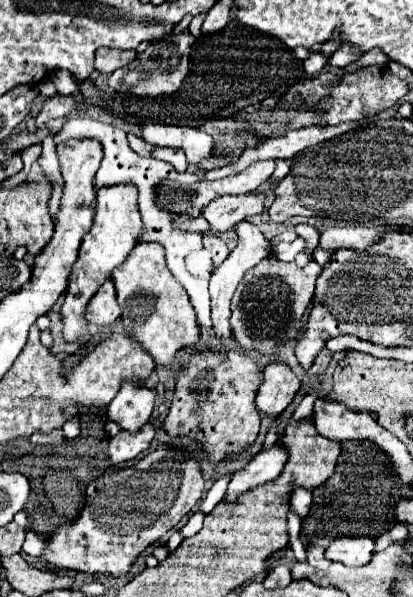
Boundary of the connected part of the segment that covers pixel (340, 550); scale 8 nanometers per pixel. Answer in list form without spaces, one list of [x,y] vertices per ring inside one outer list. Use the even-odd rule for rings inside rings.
[[[337,537],[325,551],[331,561],[341,561],[343,565],[365,565],[373,555],[371,537]]]

